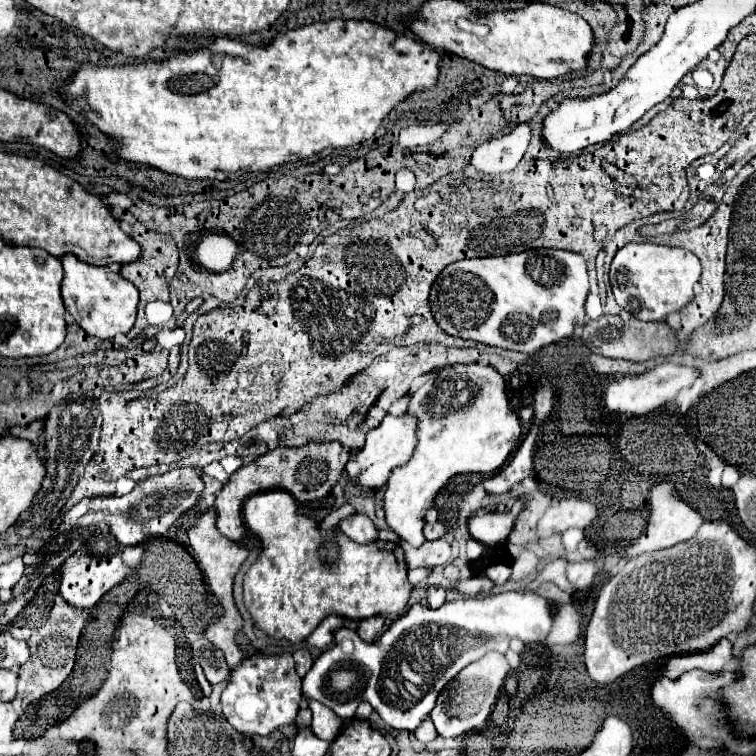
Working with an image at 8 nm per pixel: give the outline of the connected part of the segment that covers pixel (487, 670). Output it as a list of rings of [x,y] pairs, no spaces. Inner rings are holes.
[[[490,654],[492,658],[482,656],[480,660],[468,664],[464,670],[460,670],[460,674],[450,680],[444,690],[440,692],[434,710],[430,712],[430,720],[436,726],[436,732],[444,738],[456,738],[462,736],[470,730],[482,728],[484,722],[488,720],[492,706],[496,704],[496,698],[504,686],[504,680],[510,672],[510,664],[500,656],[500,654]]]

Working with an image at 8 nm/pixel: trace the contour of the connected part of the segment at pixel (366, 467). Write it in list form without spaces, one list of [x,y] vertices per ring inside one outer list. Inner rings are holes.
[[[402,414],[398,418],[386,416],[380,426],[368,432],[364,448],[354,456],[354,460],[348,460],[344,472],[348,480],[352,480],[362,490],[378,490],[386,484],[390,470],[396,466],[402,466],[408,462],[416,448],[416,418],[412,414]]]

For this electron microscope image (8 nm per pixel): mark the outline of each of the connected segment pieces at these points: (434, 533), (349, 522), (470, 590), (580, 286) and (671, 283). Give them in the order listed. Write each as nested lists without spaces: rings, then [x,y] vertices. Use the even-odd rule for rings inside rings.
[[[434,522],[434,524],[426,524],[424,526],[424,538],[426,540],[438,540],[446,534],[446,528],[440,524],[440,522]]]
[[[352,514],[340,522],[340,530],[358,544],[368,544],[378,540],[378,528],[366,514]]]
[[[474,576],[474,578],[464,578],[454,584],[454,590],[464,594],[464,596],[478,596],[486,594],[492,590],[492,582],[486,576]]]
[[[526,250],[498,258],[458,260],[446,266],[430,290],[430,310],[436,324],[450,336],[482,342],[506,350],[534,354],[544,346],[572,336],[576,326],[586,324],[584,302],[588,296],[586,262],[580,254],[566,250]]]
[[[626,244],[620,248],[610,264],[610,284],[616,296],[616,302],[622,310],[630,312],[638,320],[662,320],[670,312],[682,310],[694,298],[694,284],[700,280],[700,260],[684,250],[672,246],[658,246],[658,244]]]

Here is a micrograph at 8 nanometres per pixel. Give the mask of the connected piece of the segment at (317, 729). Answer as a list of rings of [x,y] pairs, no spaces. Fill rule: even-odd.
[[[310,700],[310,710],[312,710],[312,734],[320,736],[326,742],[332,742],[342,728],[342,720],[324,704]]]

